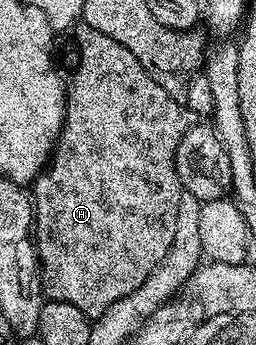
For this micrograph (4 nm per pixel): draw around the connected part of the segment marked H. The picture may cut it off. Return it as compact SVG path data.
M85 28L80 37L80 62L72 73L72 81L66 85L66 104L64 106L64 130L56 140L56 147L52 150L50 164L44 172L36 178L30 192L34 198L34 240L36 255L40 258L40 284L42 292L50 301L74 303L78 311L82 311L90 319L103 315L118 299L126 299L152 274L156 268L164 264L169 253L173 252L176 244L176 230L182 224L180 211L180 180L176 170L176 148L186 135L186 131L194 123L194 115L179 100L176 101L159 85L153 74L146 72L142 63L130 55L122 43L110 39L110 35L102 35L98 31Z

